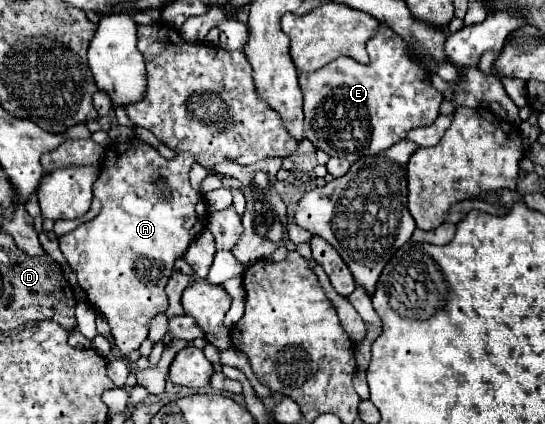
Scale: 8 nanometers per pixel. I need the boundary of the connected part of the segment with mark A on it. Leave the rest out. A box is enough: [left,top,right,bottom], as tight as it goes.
[59,139,209,355]

